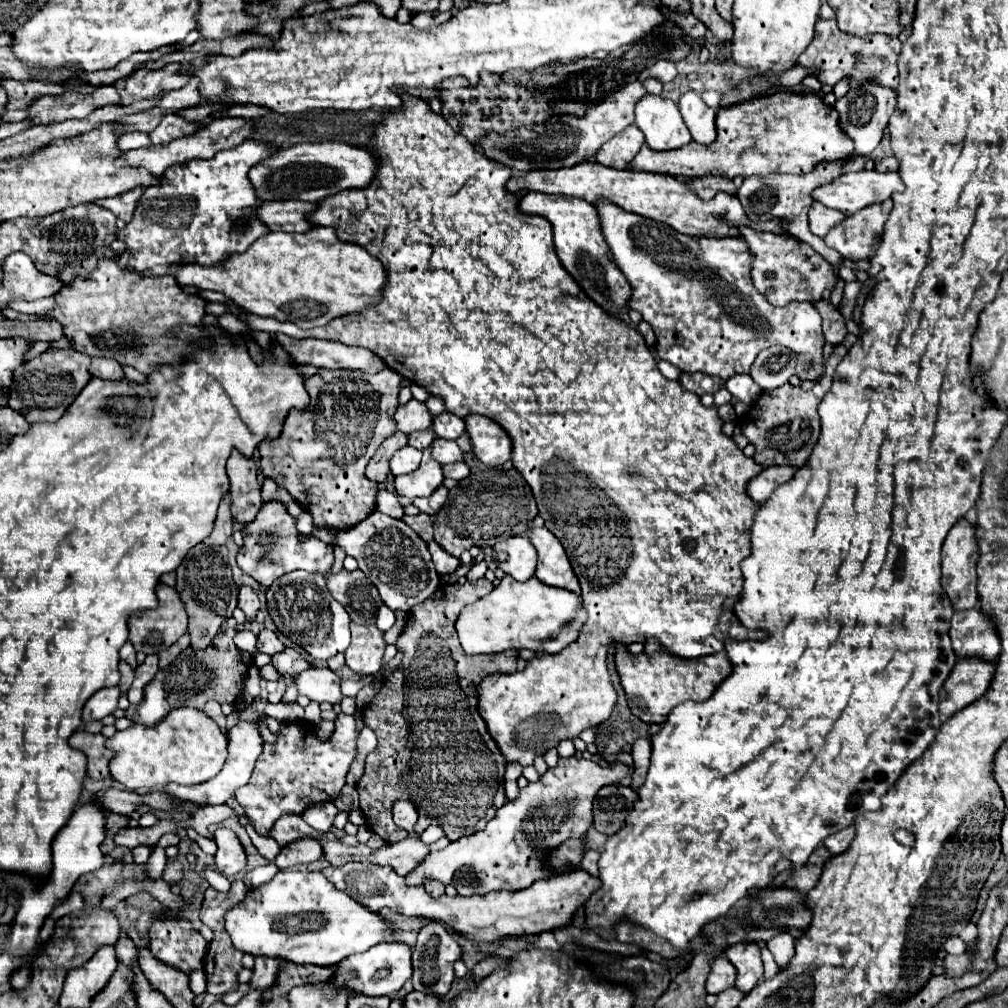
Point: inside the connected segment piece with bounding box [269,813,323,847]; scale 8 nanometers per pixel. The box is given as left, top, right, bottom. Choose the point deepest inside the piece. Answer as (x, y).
(289, 827)

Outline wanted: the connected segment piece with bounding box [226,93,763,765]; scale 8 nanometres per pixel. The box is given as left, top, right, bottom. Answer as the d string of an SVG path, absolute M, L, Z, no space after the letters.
M403 93L403 107L399 111L387 113L383 123L375 129L375 141L371 141L371 149L379 153L383 165L379 165L379 177L375 177L373 185L367 189L359 189L359 193L339 193L339 197L327 197L319 203L319 209L311 213L313 225L327 225L337 229L337 237L347 243L361 245L369 255L377 257L385 271L387 271L387 283L383 289L383 301L375 307L367 307L359 313L351 313L347 317L333 319L329 325L301 331L293 323L279 323L275 319L261 319L238 307L232 301L226 303L231 313L239 316L246 313L245 320L251 329L265 331L265 333L285 333L293 339L327 339L337 341L345 345L357 345L367 347L375 355L379 355L389 369L395 369L405 379L411 379L413 383L425 387L431 395L441 397L445 401L447 411L451 411L457 417L467 417L469 413L487 415L489 419L497 421L511 437L513 441L513 467L523 475L523 479L529 483L533 497L539 507L539 515L545 519L545 527L561 541L565 547L565 553L573 565L573 571L581 585L581 597L587 611L587 621L581 627L579 637L567 645L563 651L549 655L549 653L535 653L531 661L527 661L525 671L509 673L509 675L491 675L485 677L483 683L479 683L479 713L487 721L487 729L491 737L495 737L501 753L507 757L509 763L517 761L521 765L531 765L537 755L543 755L547 749L557 747L563 739L573 739L581 731L585 731L591 725L599 725L609 719L611 711L617 703L617 693L611 683L609 667L607 667L607 653L611 643L647 643L649 639L657 639L659 645L677 655L677 657L703 657L711 655L723 649L725 639L735 637L739 639L739 633L745 635L747 629L741 627L739 619L733 613L733 605L737 603L737 597L741 595L743 585L743 573L739 569L739 563L751 555L751 525L755 521L755 515L759 511L759 503L755 503L747 495L747 485L753 477L757 477L763 471L763 465L759 465L753 457L745 457L745 453L735 445L731 437L723 433L723 419L717 413L717 407L705 407L699 401L699 395L691 391L683 391L677 381L665 379L659 369L655 355L649 351L649 347L643 341L643 335L631 327L629 323L621 321L619 317L603 311L593 299L589 299L579 283L565 271L561 265L555 249L553 249L553 231L551 223L537 215L523 215L517 209L519 199L523 193L511 193L507 191L507 181L511 179L511 169L503 165L495 165L495 161L487 161L481 153L475 151L475 147L457 131L453 131L447 121L433 113L429 103L423 99L411 97L409 93Z

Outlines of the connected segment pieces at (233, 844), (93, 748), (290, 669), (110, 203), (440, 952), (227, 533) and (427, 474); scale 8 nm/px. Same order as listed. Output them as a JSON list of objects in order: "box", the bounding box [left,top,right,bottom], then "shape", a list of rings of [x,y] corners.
[{"box":[215,829,247,877],"shape":[[[217,829],[215,843],[217,843],[217,853],[215,853],[217,871],[223,873],[225,877],[241,873],[247,865],[247,855],[237,835],[231,829]]]},{"box":[69,729,115,779],"shape":[[[83,729],[75,731],[69,737],[69,745],[75,749],[81,749],[87,755],[87,773],[93,779],[101,779],[109,775],[109,761],[115,757],[115,753],[107,749],[105,743],[107,743],[107,737],[103,737],[101,733],[93,735]]]},{"box":[273,649,311,677],"shape":[[[285,649],[277,655],[273,655],[273,667],[283,675],[283,677],[293,677],[297,673],[303,673],[305,669],[311,667],[311,663],[295,649]]]},{"box":[97,189,143,223],"shape":[[[133,189],[131,193],[125,193],[125,195],[119,195],[119,197],[113,197],[113,199],[103,199],[103,201],[97,201],[97,203],[101,207],[109,209],[111,213],[115,213],[123,223],[129,223],[133,219],[133,213],[135,213],[135,207],[139,205],[141,195],[143,195],[141,189]]]},{"box":[413,921,461,995],"shape":[[[429,921],[425,927],[421,927],[417,935],[417,943],[413,949],[413,987],[423,993],[435,993],[445,995],[451,989],[451,983],[455,979],[453,975],[453,963],[461,957],[461,945],[455,941],[453,933],[439,921]]]},{"box":[205,493,233,545],"shape":[[[225,493],[217,511],[217,519],[213,525],[211,535],[205,539],[207,545],[223,545],[229,537],[231,537],[231,529],[233,529],[233,515],[229,511],[231,507],[231,493]]]},{"box":[395,447,443,499],"shape":[[[431,447],[423,449],[423,461],[415,473],[395,477],[395,489],[407,499],[427,497],[443,483],[441,465],[431,457]]]}]

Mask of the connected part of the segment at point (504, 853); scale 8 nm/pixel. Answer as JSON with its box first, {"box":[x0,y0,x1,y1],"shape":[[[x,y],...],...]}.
{"box":[407,757,629,895],"shape":[[[561,757],[537,783],[521,789],[515,801],[507,801],[483,831],[453,841],[441,851],[431,851],[423,865],[407,875],[407,883],[423,885],[425,877],[433,877],[453,885],[459,895],[487,895],[489,891],[521,891],[537,879],[549,879],[555,875],[547,863],[551,851],[567,839],[585,837],[593,821],[591,801],[595,793],[603,785],[621,781],[627,773],[629,769],[621,763],[605,769],[585,757]]]}

